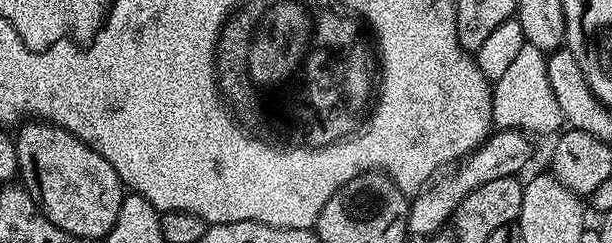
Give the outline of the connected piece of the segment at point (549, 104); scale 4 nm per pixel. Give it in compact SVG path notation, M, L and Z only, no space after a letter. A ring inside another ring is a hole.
M524 44L510 67L492 85L492 124L497 130L518 129L529 135L556 135L561 132L565 119L562 107L558 107L558 99L554 99L550 75L546 75L547 66L548 58L543 51L533 45Z

